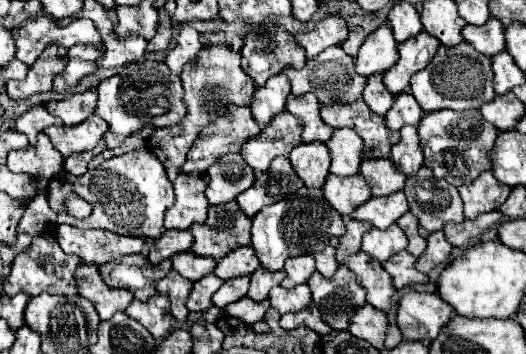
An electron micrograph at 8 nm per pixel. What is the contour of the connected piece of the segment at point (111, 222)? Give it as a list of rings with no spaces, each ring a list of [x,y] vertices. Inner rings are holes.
[[[131,150],[123,156],[115,156],[111,160],[105,160],[95,170],[89,170],[83,176],[73,176],[67,172],[59,172],[51,182],[47,190],[49,206],[57,214],[59,224],[71,224],[77,228],[101,228],[115,234],[125,236],[139,236],[139,238],[151,238],[157,240],[163,234],[163,216],[167,208],[173,206],[175,194],[173,184],[167,180],[165,168],[151,154],[149,150]],[[75,194],[91,204],[93,212],[91,216],[77,220],[67,214],[65,200]]]

